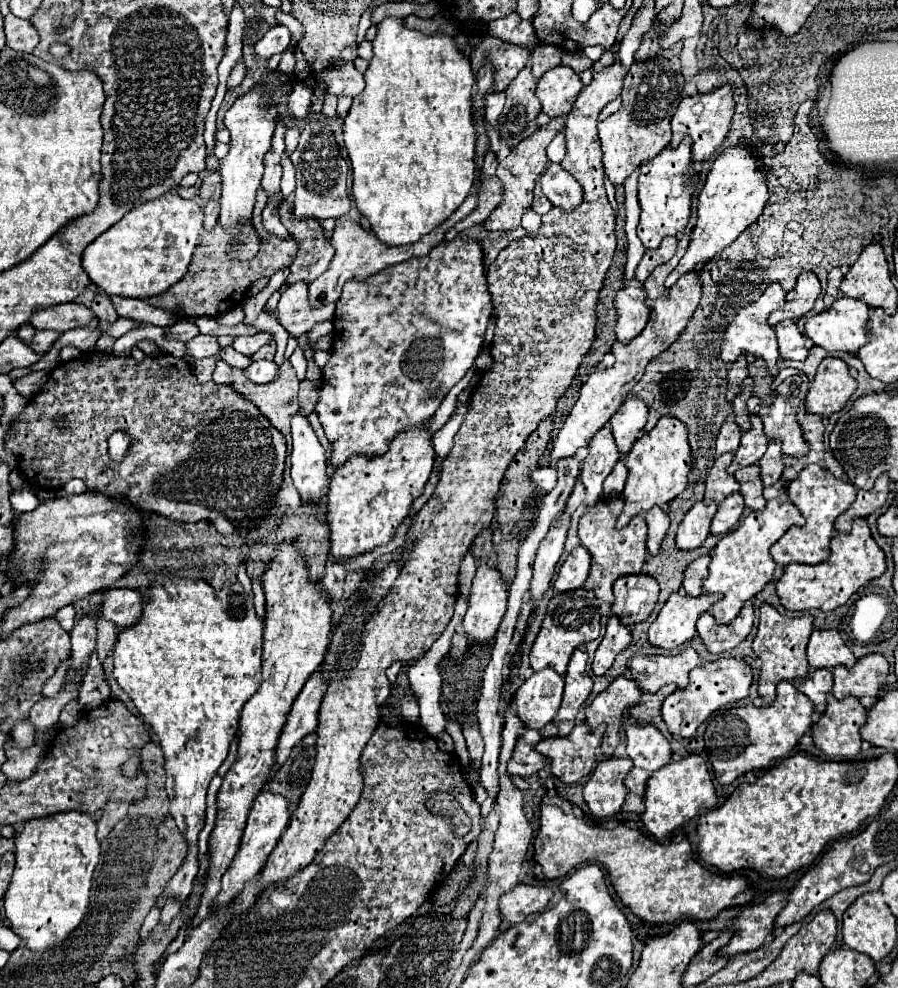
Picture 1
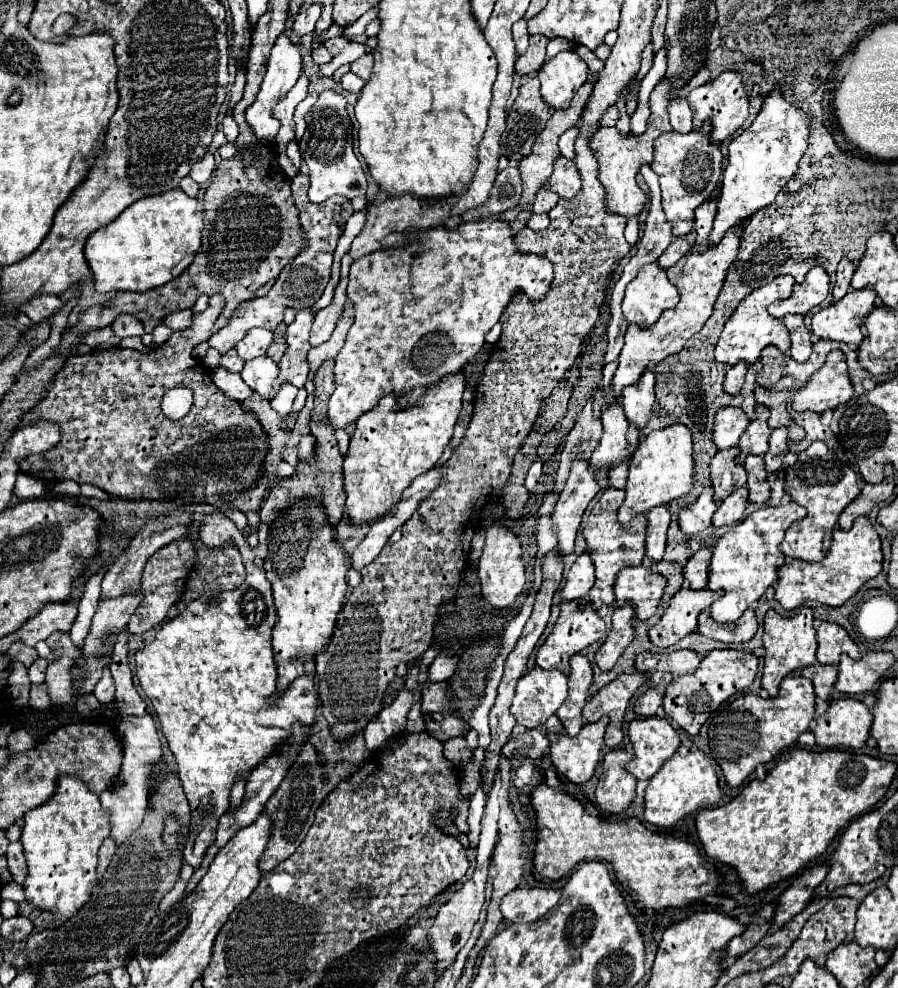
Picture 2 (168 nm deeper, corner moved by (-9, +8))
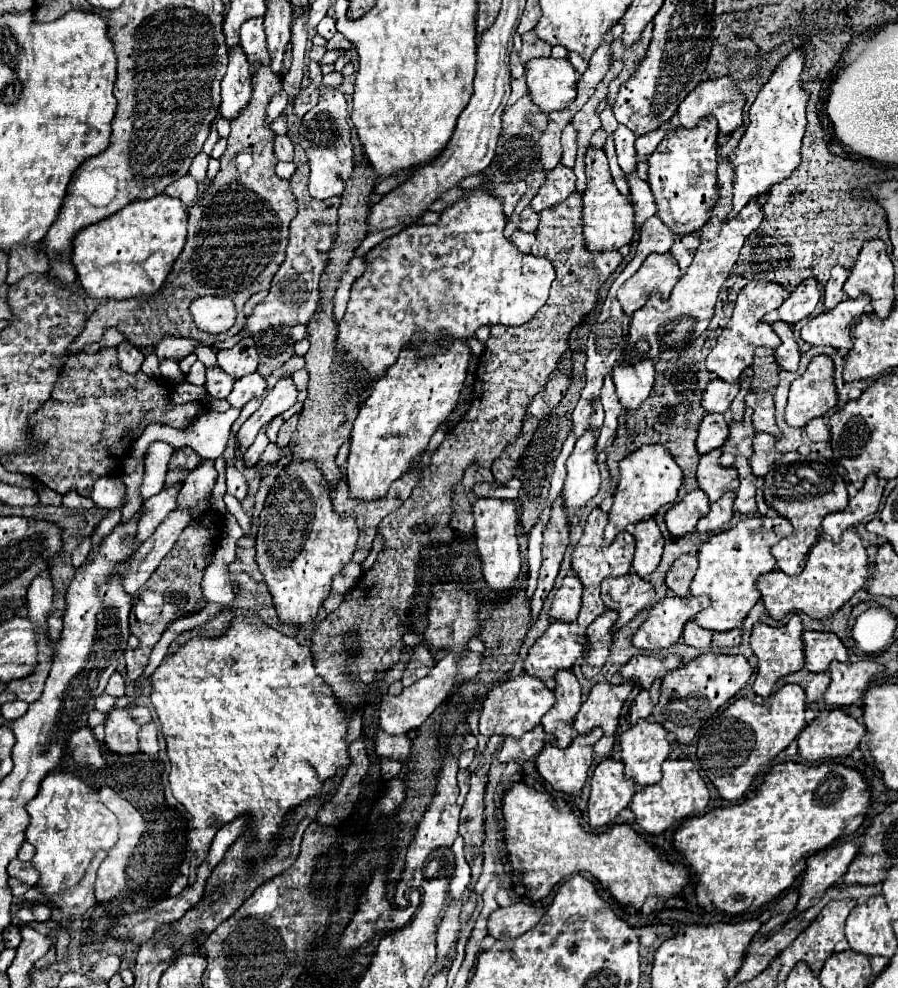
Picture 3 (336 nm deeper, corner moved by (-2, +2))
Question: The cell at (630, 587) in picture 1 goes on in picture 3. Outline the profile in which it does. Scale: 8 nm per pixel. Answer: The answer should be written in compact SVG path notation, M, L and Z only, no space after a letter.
M625 574L619 578L607 578L601 582L601 598L607 608L617 610L619 626L625 626L647 604L653 602L655 590L649 582L637 574Z

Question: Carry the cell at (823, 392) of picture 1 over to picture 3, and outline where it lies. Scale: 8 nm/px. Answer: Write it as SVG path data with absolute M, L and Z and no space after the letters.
M817 356L809 362L805 374L791 384L785 422L793 428L803 428L811 418L827 414L835 404L833 362L829 356Z

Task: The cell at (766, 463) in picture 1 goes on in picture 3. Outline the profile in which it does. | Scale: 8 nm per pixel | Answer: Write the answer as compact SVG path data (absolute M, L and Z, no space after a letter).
M757 434L753 438L753 456L749 458L751 470L755 476L765 476L773 466L777 452L775 452L775 436L771 434Z

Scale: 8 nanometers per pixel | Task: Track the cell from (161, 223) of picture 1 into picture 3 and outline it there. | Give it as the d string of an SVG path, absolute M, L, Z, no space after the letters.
M167 194L153 196L149 200L137 200L129 206L121 208L117 214L105 218L103 222L95 222L95 226L87 226L81 230L81 234L73 240L71 246L71 262L75 266L77 278L85 292L91 298L135 298L135 296L149 296L161 288L167 274L173 268L173 262L183 250L187 236L187 212L185 206Z

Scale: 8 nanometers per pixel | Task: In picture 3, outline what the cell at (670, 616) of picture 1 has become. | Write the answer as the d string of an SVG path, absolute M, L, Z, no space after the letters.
M667 596L659 600L649 610L647 620L633 634L633 646L643 650L661 650L673 646L681 638L685 622L693 620L695 614L707 606L707 596Z

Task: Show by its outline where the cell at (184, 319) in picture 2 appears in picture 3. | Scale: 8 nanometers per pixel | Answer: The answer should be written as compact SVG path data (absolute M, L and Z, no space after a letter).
M209 346L197 348L197 358L199 358L207 368L215 368L215 366L217 366L217 354L215 354Z

